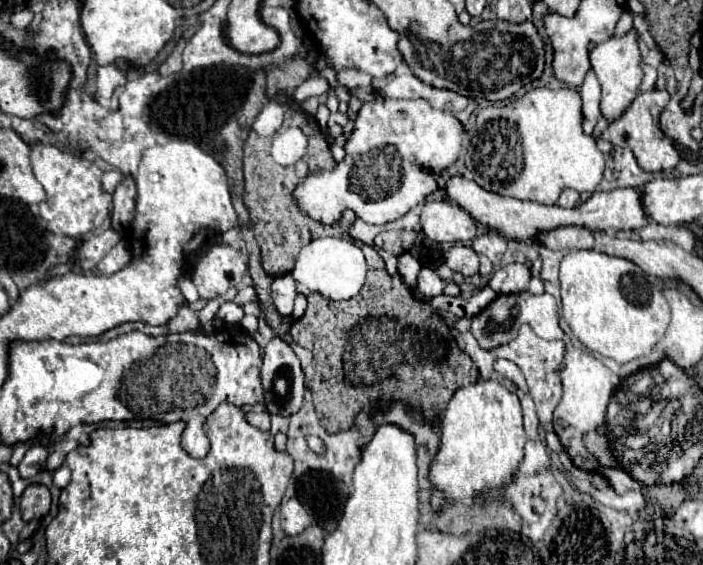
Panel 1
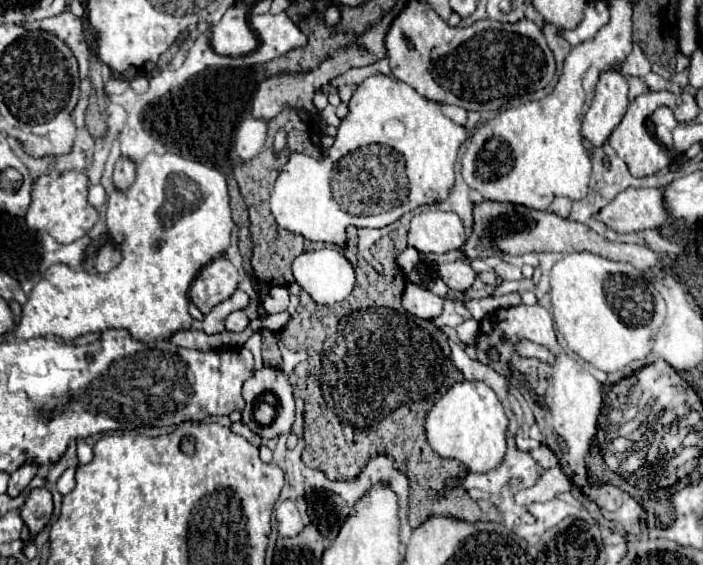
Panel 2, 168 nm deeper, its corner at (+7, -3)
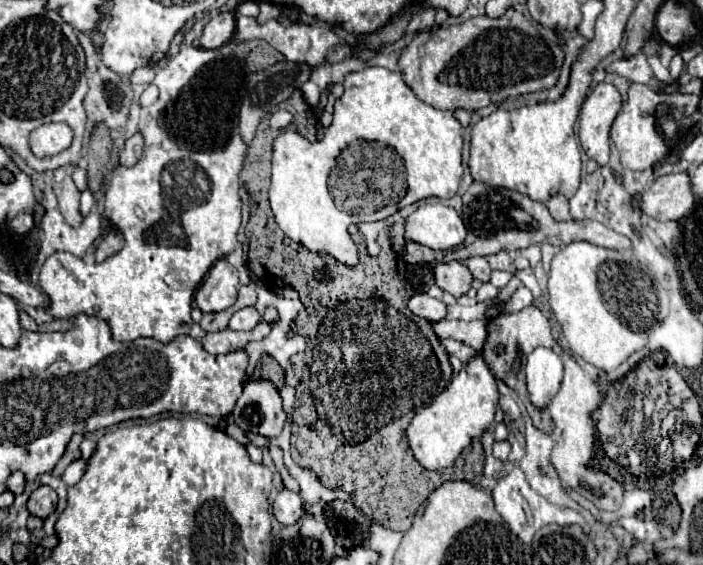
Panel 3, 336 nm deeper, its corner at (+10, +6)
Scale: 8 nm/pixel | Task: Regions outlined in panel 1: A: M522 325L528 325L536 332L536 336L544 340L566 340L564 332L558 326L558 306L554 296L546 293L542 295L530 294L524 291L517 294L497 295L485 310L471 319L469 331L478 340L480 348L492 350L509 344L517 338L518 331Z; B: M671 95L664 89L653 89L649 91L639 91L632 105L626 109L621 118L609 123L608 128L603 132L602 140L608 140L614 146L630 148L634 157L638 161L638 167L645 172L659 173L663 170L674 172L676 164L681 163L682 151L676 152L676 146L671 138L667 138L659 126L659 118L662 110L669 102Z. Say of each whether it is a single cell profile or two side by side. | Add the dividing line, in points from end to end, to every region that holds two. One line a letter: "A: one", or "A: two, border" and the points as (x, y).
A: one
B: one

